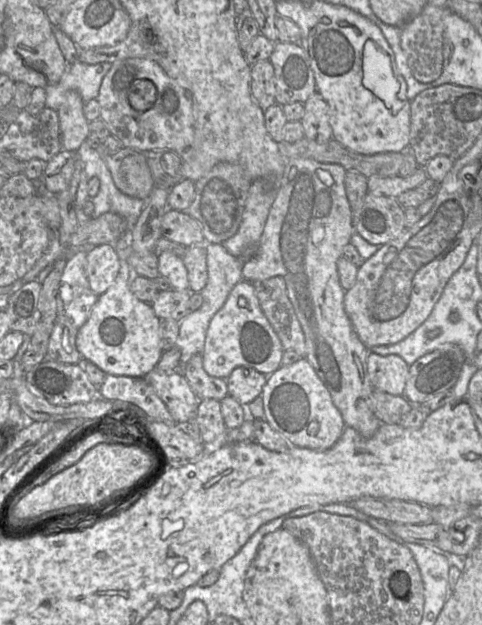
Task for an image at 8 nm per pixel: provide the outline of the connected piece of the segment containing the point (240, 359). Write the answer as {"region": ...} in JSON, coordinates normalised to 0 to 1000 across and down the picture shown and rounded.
{"region":[[[500,448],[434,515],[417,565],[421,590],[432,600],[461,606],[496,586],[521,587],[556,602],[583,586],[587,563],[577,538],[544,499],[525,454]]]}

